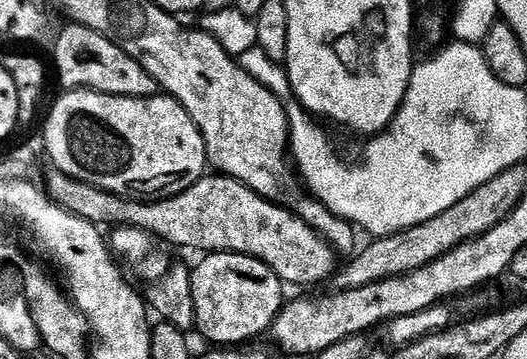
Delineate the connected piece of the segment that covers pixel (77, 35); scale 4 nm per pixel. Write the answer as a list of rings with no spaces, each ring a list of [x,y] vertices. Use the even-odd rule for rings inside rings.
[[[69,25],[53,47],[53,63],[57,66],[57,79],[65,89],[84,89],[136,99],[146,99],[159,91],[155,77],[151,77],[135,57],[127,57],[119,45],[86,27]]]

